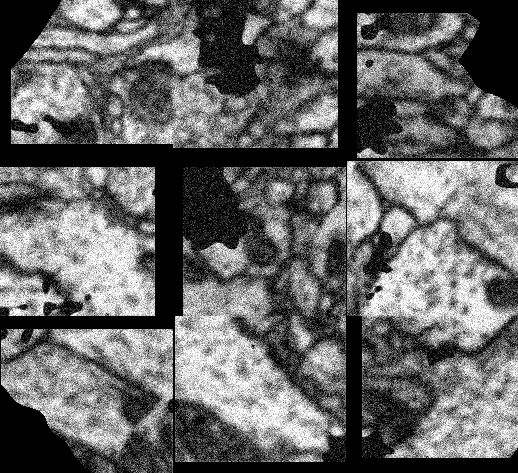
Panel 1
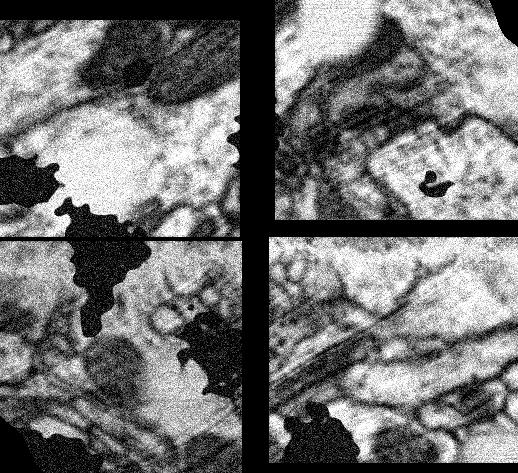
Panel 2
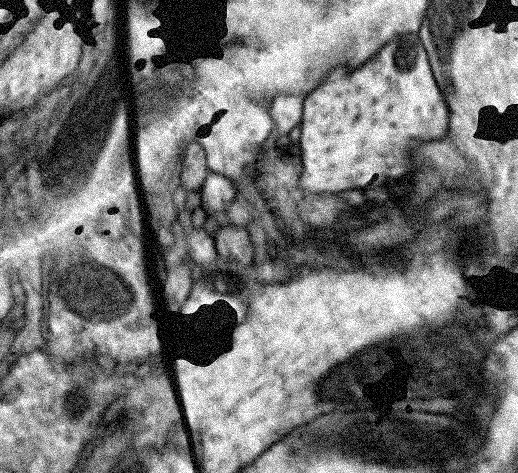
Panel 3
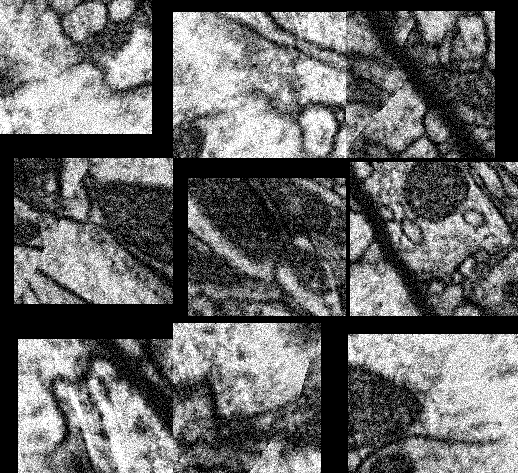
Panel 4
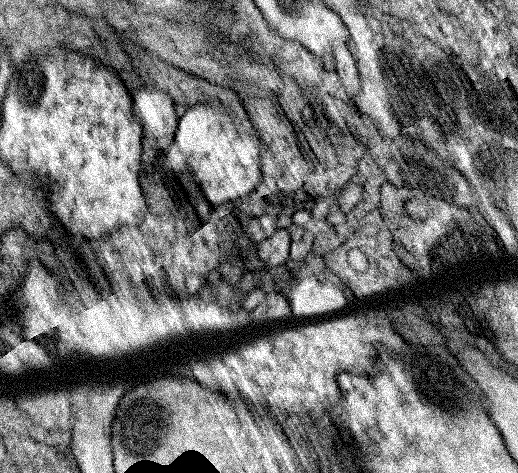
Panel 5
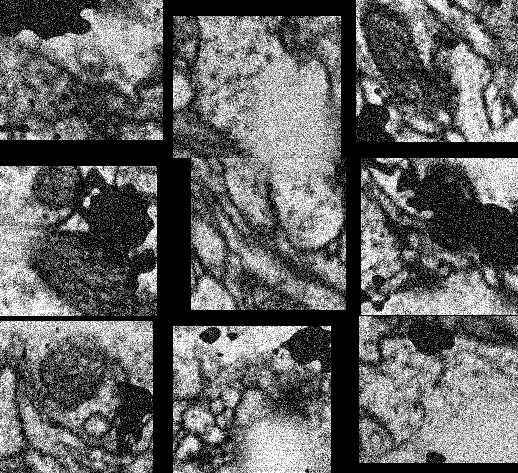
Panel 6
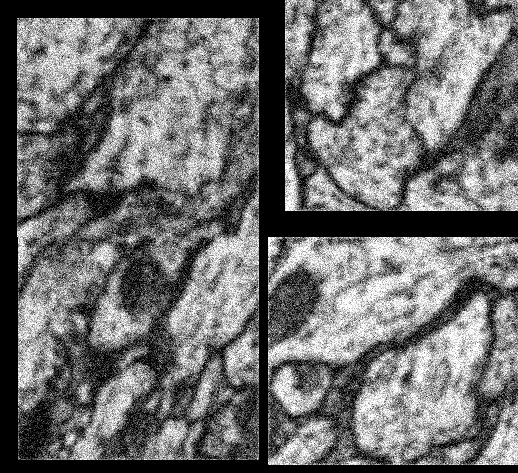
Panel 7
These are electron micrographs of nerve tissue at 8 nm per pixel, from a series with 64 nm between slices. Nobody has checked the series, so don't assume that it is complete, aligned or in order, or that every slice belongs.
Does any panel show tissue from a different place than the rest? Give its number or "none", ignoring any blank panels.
7

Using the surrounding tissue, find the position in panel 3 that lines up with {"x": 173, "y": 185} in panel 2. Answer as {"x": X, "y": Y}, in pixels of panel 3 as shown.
{"x": 253, "y": 334}

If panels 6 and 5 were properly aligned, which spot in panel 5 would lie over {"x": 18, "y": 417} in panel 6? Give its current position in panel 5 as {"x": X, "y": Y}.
{"x": 500, "y": 210}

